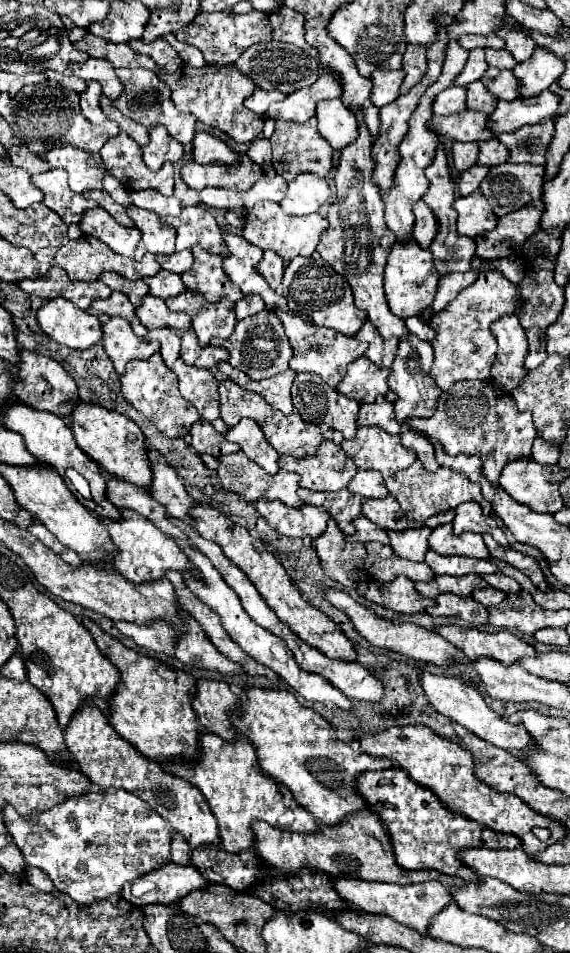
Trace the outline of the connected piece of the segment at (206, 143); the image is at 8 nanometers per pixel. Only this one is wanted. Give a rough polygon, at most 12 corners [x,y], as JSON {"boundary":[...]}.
{"boundary":[[197,132],[193,160],[237,164],[239,156],[219,138]]}

